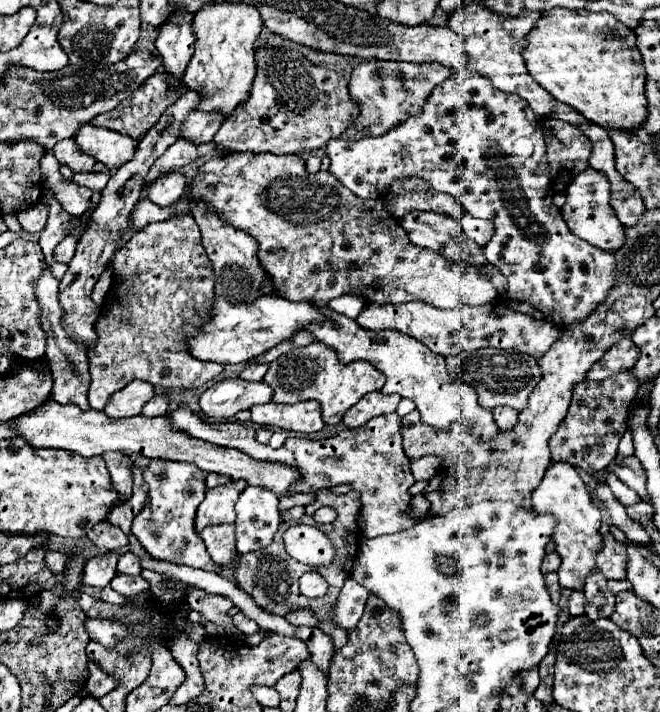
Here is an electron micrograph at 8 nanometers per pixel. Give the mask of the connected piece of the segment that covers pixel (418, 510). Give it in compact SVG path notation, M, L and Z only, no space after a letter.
M417 494L417 496L413 496L413 498L411 498L409 516L411 516L411 518L417 518L417 520L421 520L421 518L425 518L425 516L429 514L429 508L431 508L429 500L427 500L423 494Z

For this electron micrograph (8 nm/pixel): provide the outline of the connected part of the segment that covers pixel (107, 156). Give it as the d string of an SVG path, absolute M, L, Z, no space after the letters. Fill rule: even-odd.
M91 124L79 128L75 142L85 154L93 156L97 162L103 162L109 170L121 168L125 162L133 158L137 150L137 142L133 138L117 134L113 130L93 128Z

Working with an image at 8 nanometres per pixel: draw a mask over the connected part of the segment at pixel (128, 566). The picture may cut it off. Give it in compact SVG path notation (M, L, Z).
M125 552L125 554L121 554L121 560L119 560L119 568L117 568L117 574L139 576L139 574L141 574L139 558L137 558L133 552Z

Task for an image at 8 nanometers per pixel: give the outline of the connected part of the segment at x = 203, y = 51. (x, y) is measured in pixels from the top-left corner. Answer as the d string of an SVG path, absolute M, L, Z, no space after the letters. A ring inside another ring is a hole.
M209 4L193 24L195 54L185 70L185 86L201 94L195 110L215 112L223 118L231 116L237 104L249 98L249 88L255 80L255 42L263 28L259 12L245 4Z

